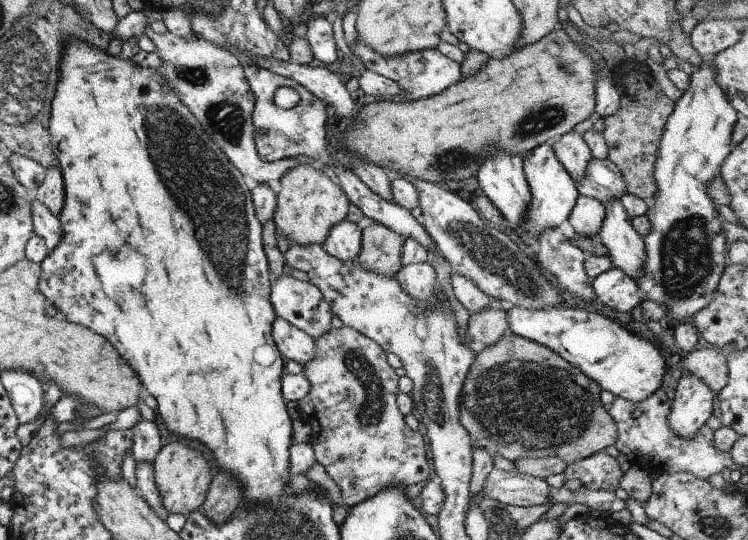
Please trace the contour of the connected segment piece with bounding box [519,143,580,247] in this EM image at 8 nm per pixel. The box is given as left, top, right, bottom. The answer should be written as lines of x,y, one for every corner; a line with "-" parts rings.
544,143
530,150
525,154
523,159
523,169
525,172
530,192
532,192
532,200
530,200
530,208
526,212
526,220
524,220
524,230
519,234
520,240
525,244
535,247
538,238
542,236
542,232
546,228
557,228
568,220
572,208
580,195
577,182
562,166
562,163
556,158
554,148
551,143

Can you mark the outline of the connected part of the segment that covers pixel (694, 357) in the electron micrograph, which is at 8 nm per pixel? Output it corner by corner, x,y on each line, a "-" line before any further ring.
713,348
693,349
683,355
682,373
694,374
713,393
719,393
728,382
726,355
726,352
716,352

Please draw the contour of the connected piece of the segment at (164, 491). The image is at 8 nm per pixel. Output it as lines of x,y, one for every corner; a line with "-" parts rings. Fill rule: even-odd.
174,441
160,449
152,464
156,486
162,498
162,506
170,514
188,516
201,506
213,479
208,459
204,458
202,452
182,442

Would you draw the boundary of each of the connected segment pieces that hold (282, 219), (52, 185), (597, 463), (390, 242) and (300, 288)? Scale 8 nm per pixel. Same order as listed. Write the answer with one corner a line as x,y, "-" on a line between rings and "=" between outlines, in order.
300,164
280,178
280,186
282,188
277,194
272,220
276,233
284,236
292,245
322,245
329,230
346,219
351,202
342,187
324,169
=
52,166
52,168
46,168
44,172
45,178
36,188
36,191
33,192
33,197
48,206
48,210
58,217
62,212
62,208
64,208
64,200
66,198
61,168
=
600,451
590,458
567,465
564,470
565,480
576,478
589,490
608,490
614,493
623,475
618,464
614,457
=
370,224
362,231
361,253
356,258
360,268
392,278
402,268
404,238
382,224
=
290,275
280,276
278,280
271,283
270,302
278,317
306,332
310,338
318,340
320,336
332,330
331,321
334,314
330,304
326,302
322,291
308,281
300,281

